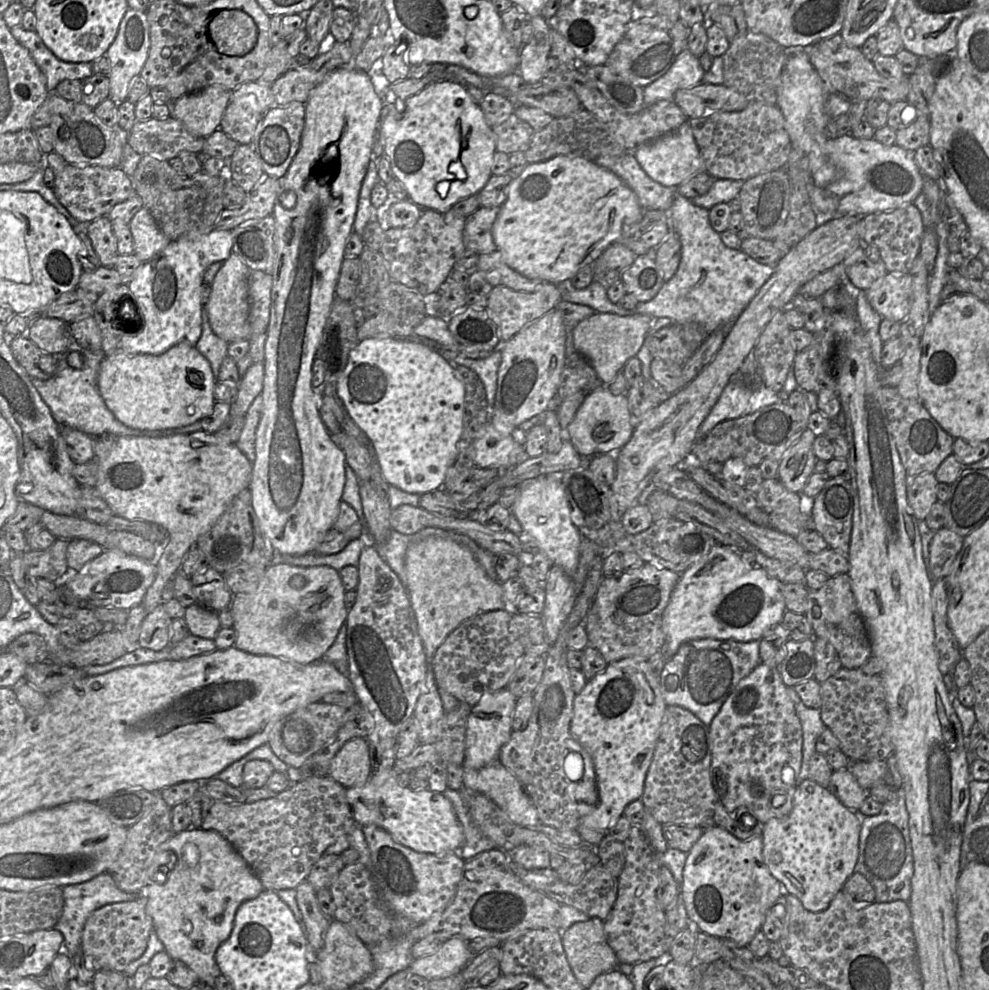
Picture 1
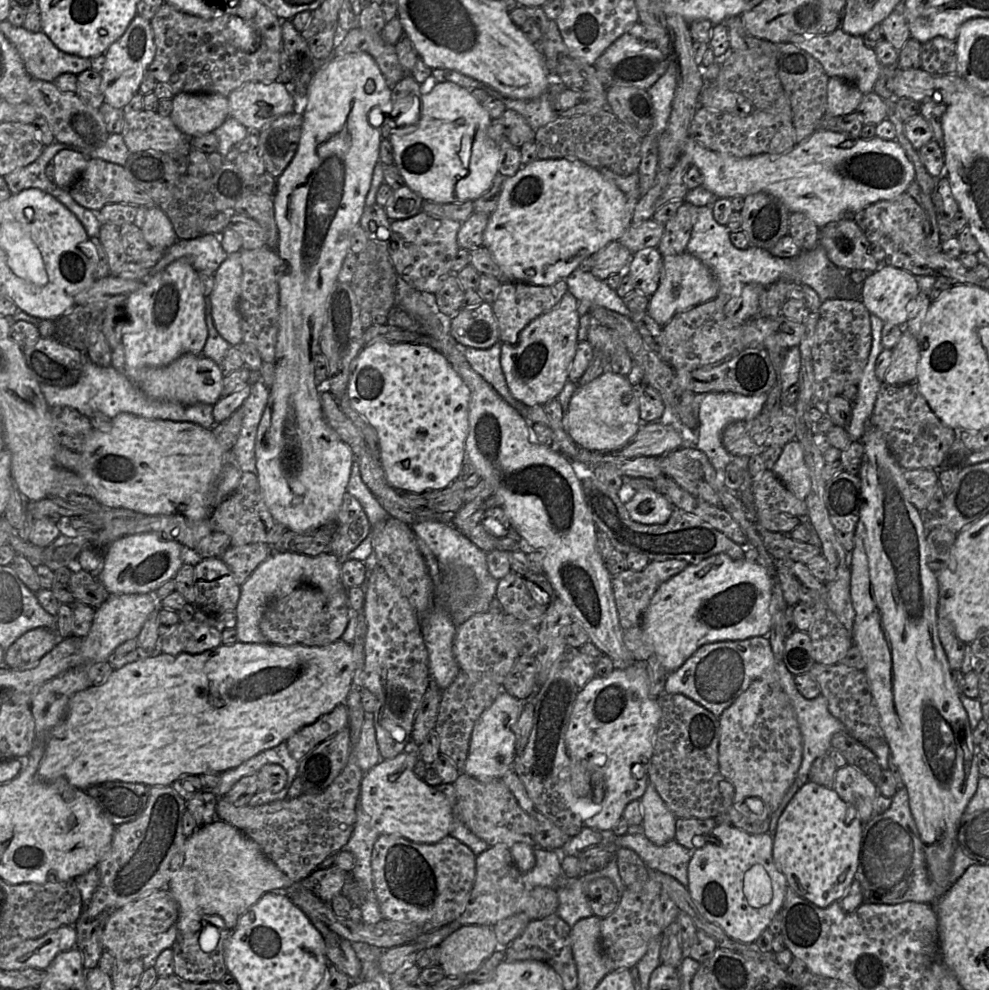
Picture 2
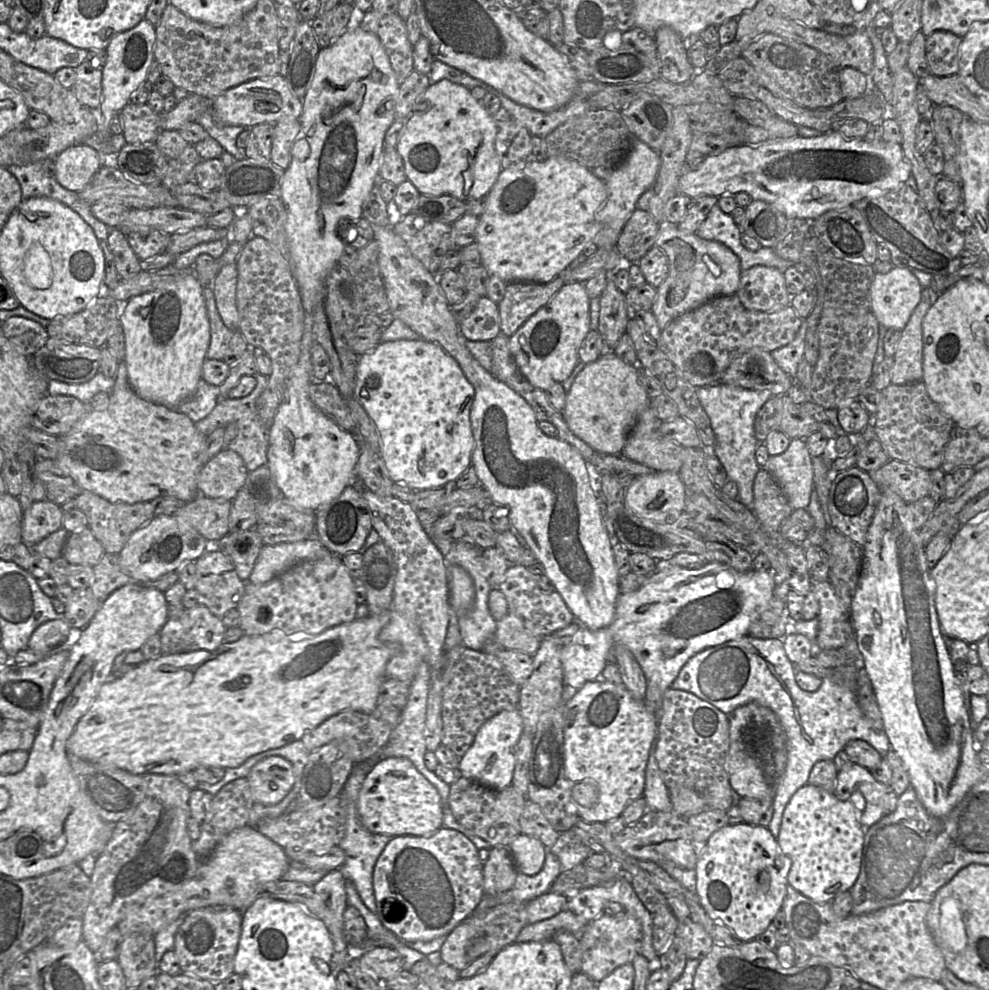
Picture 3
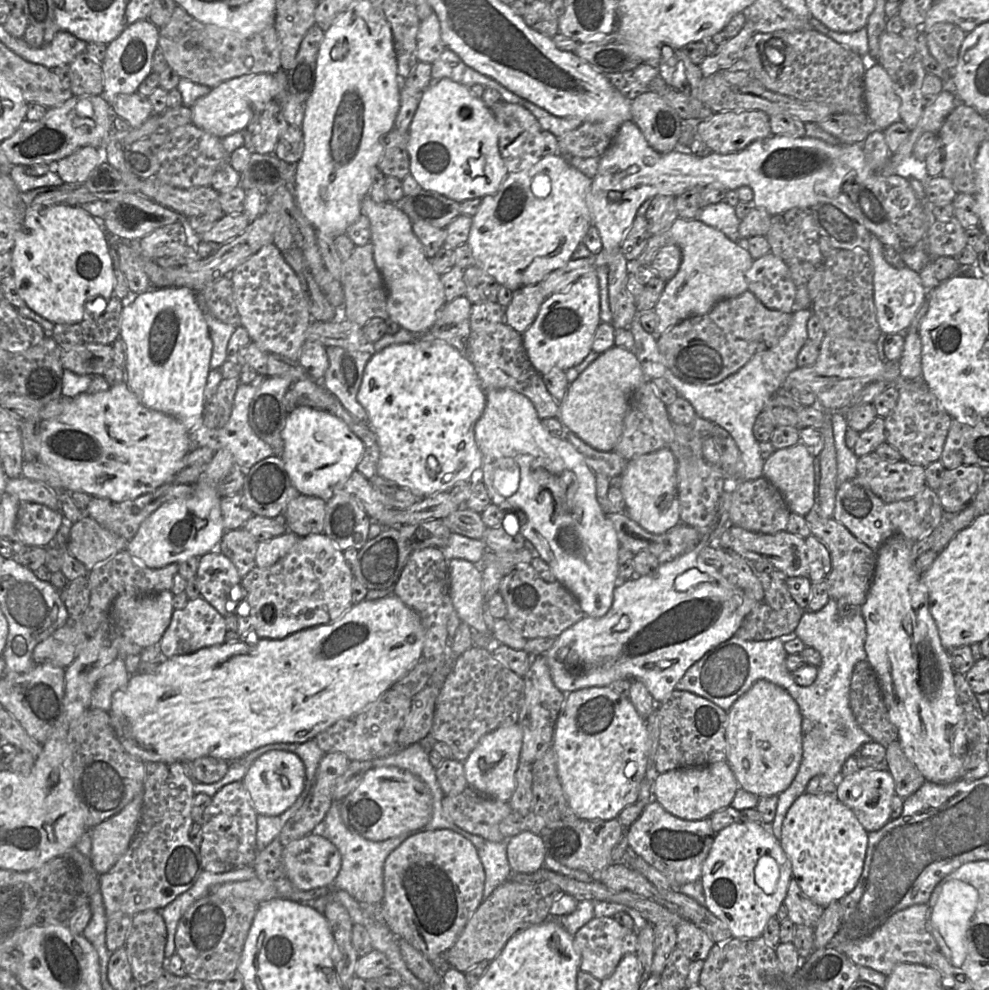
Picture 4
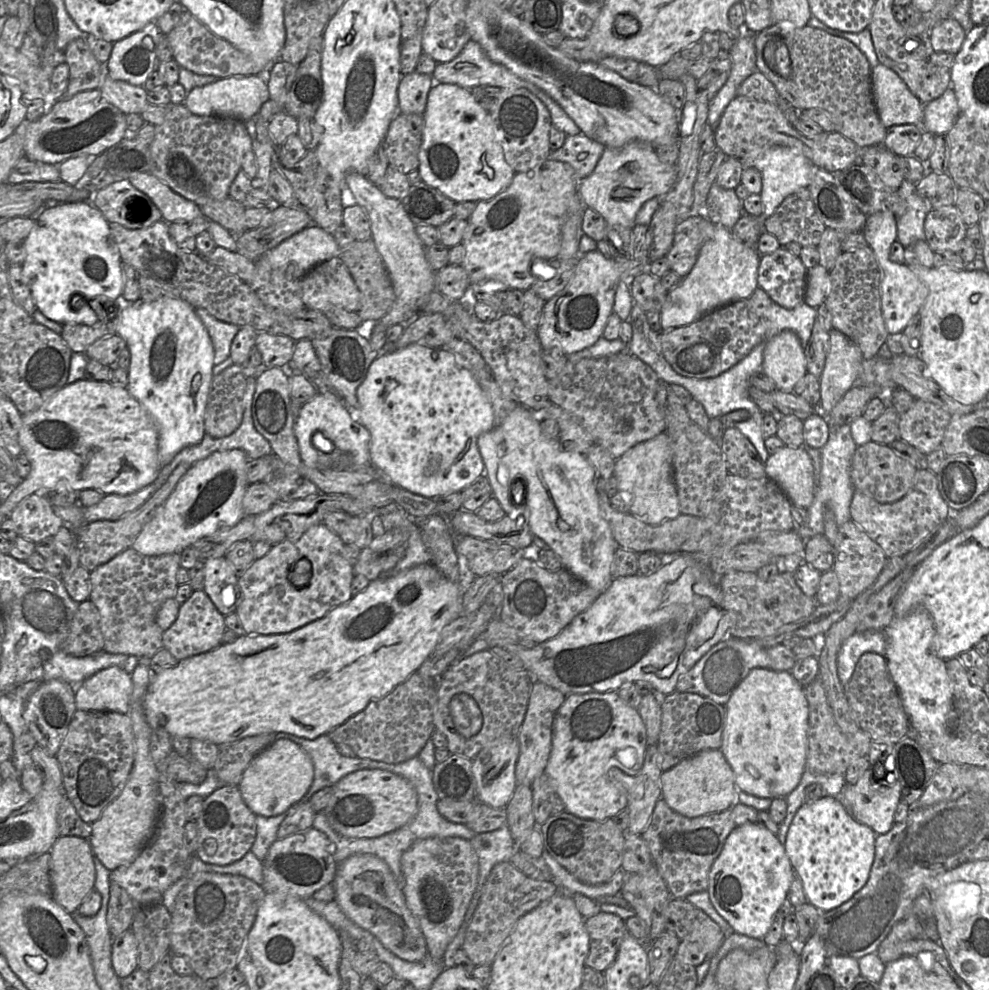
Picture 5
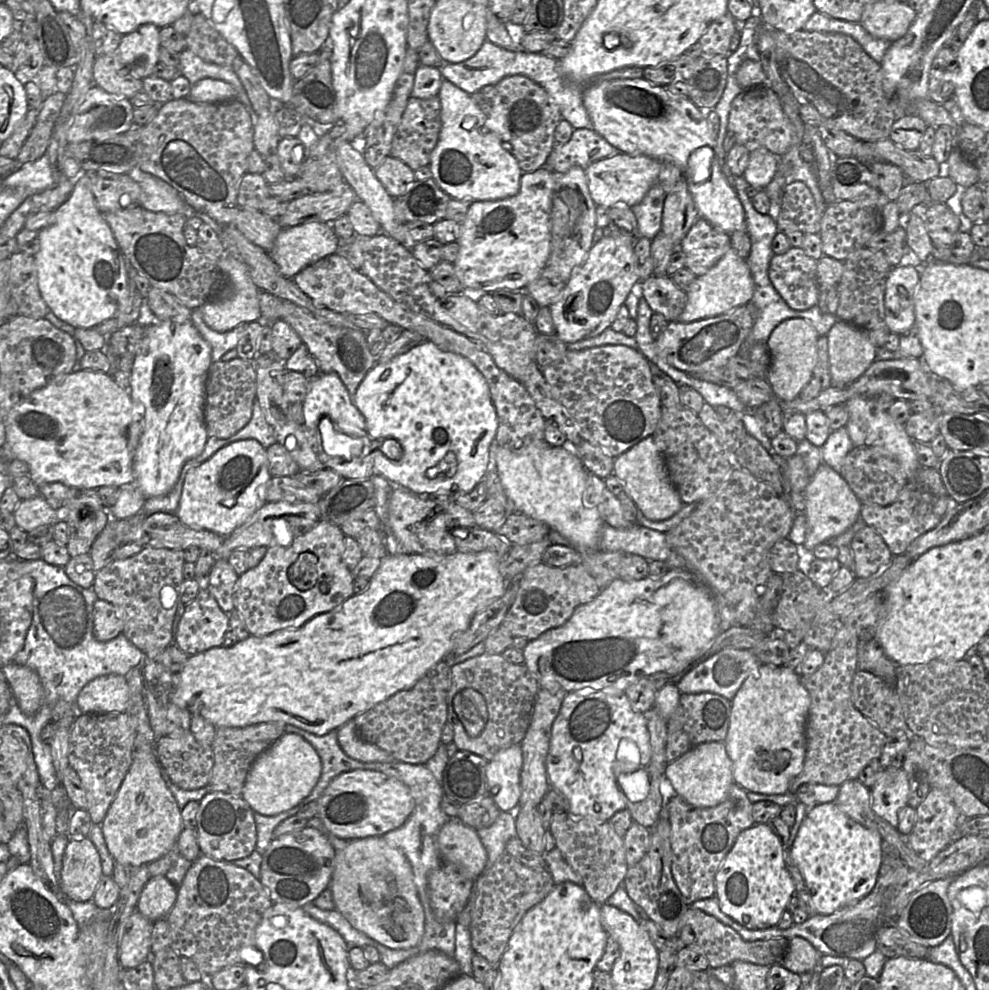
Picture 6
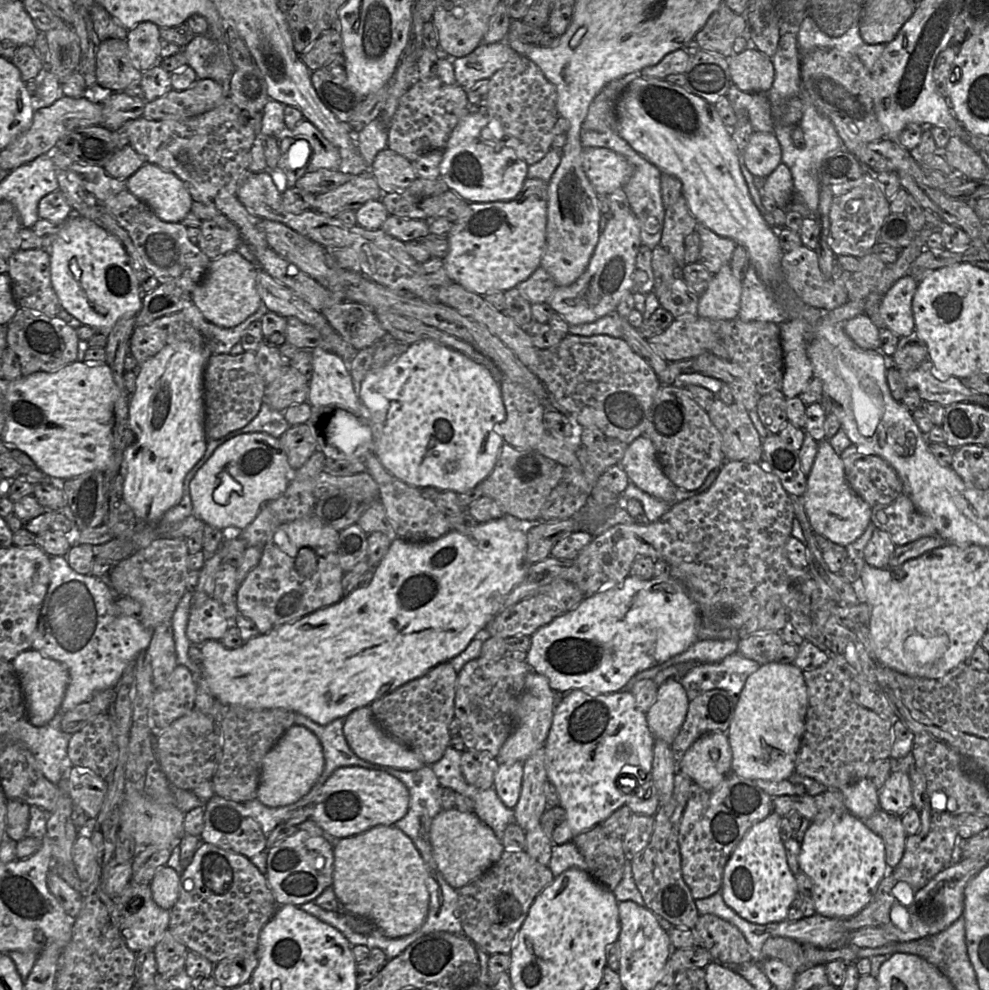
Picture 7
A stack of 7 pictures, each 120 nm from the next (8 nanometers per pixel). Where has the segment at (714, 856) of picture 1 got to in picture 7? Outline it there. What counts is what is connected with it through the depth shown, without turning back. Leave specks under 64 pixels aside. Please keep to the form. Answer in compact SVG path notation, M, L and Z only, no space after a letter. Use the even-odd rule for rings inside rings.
M772 812L752 826L727 861L721 887L724 902L741 918L754 924L787 920L792 901L798 894L796 877L787 862L786 850L779 836L782 817Z

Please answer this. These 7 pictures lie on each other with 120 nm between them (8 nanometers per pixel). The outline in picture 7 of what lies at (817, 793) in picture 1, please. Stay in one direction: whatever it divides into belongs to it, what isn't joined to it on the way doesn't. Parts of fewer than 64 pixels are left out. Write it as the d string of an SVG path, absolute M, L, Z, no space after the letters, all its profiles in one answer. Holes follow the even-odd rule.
M850 812L811 822L801 843L799 867L811 881L815 914L839 919L861 912L889 870L883 839Z

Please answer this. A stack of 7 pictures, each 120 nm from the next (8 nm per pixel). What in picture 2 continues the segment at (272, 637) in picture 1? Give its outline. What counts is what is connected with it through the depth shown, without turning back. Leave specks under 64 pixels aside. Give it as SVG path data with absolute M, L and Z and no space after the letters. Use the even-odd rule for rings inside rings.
M276 552L262 562L240 585L240 596L235 608L237 622L237 641L243 643L267 643L260 630L260 622L267 607L302 585L309 585L320 589L326 594L334 594L346 590L341 580L341 561L330 552L316 556L308 556L293 552Z

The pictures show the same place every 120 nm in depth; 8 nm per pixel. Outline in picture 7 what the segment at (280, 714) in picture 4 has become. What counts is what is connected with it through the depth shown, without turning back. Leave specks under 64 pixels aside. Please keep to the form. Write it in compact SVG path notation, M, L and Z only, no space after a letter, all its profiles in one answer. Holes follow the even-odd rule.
M504 514L499 519L478 524L468 533L449 531L440 538L427 542L395 539L391 542L386 555L375 568L373 580L368 587L364 589L356 588L338 603L297 621L282 625L267 634L246 640L238 648L228 649L219 640L207 640L202 643L200 666L210 693L224 706L239 705L249 709L284 708L302 714L321 725L328 724L339 717L346 717L359 707L369 706L373 701L393 692L407 682L423 676L440 663L447 662L459 655L473 639L486 638L485 628L487 624L503 610L506 598L523 581L529 566L531 566L526 562L527 531L528 529L511 528Z

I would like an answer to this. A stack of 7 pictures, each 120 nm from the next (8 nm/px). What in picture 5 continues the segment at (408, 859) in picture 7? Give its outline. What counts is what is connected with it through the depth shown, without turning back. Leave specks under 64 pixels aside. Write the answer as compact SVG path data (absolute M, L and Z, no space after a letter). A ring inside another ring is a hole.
M355 854L337 863L332 884L336 902L345 915L377 937L403 960L420 962L428 955L426 938L420 924L408 908L402 889L388 864L373 854Z

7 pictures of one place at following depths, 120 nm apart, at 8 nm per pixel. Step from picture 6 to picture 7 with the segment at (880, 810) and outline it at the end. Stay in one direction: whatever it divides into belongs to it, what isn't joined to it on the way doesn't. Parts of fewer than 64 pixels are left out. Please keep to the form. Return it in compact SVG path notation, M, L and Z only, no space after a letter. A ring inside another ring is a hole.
M892 771L878 790L879 808L902 817L913 807L912 786L908 773Z

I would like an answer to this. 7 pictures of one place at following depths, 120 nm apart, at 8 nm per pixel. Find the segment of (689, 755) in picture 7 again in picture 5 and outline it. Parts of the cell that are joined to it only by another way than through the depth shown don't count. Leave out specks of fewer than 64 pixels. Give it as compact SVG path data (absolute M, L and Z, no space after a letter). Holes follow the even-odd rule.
M720 749L703 750L687 757L661 775L661 798L672 810L688 818L730 809L737 792L734 772Z

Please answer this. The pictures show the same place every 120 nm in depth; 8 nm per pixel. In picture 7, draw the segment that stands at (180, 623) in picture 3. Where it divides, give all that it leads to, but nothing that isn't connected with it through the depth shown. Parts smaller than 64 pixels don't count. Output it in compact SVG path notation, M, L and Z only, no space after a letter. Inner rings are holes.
M214 597L189 612L186 635L192 644L221 640L230 626L223 605Z

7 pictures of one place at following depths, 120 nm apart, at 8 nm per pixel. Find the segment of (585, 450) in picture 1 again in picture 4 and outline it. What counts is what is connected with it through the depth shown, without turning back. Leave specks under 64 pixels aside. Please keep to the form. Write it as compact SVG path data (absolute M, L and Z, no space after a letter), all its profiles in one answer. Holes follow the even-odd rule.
M613 346L601 353L569 386L564 399L558 403L558 418L568 431L599 451L612 451L623 430L623 420L632 394L646 380L641 365L632 351Z

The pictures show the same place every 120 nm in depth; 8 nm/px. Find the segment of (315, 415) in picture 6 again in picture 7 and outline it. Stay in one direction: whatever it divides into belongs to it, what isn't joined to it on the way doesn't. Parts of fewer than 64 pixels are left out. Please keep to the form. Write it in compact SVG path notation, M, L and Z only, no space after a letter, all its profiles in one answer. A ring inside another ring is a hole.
M319 347L299 350L310 350L313 359L307 402L312 407L332 407L369 421L369 411L357 397L343 360Z

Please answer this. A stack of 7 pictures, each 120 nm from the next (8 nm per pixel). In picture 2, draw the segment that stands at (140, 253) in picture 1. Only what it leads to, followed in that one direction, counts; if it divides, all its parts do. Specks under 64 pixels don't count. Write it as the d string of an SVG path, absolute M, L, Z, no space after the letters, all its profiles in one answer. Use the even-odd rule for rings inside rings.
M157 206L144 209L145 217L140 229L145 240L150 247L167 250L178 240L171 221Z

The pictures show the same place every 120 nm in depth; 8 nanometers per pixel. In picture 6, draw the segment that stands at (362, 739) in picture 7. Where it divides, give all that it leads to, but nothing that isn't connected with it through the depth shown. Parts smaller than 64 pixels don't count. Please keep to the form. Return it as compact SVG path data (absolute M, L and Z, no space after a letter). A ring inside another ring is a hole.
M350 719L337 731L338 743L346 755L361 762L394 762L394 758L378 746L362 740Z

